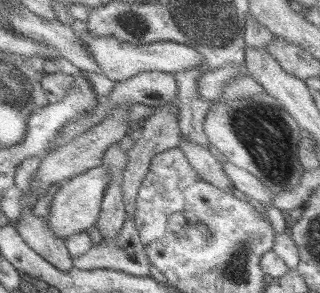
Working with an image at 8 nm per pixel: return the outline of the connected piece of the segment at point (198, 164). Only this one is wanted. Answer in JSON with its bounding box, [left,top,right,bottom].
[177,138,235,193]

